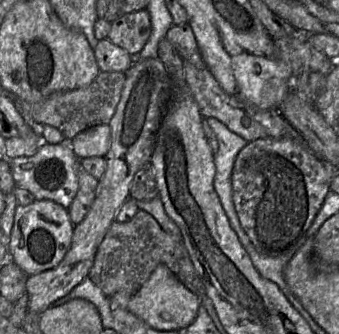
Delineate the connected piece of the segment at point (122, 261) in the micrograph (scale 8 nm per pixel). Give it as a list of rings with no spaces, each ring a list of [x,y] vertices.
[[[140,210],[127,222],[114,221],[98,247],[88,273],[92,282],[107,296],[118,292],[134,294],[159,265],[166,265],[175,277],[199,297],[206,294],[205,286],[197,274],[183,241],[176,240],[159,225],[148,212]]]

